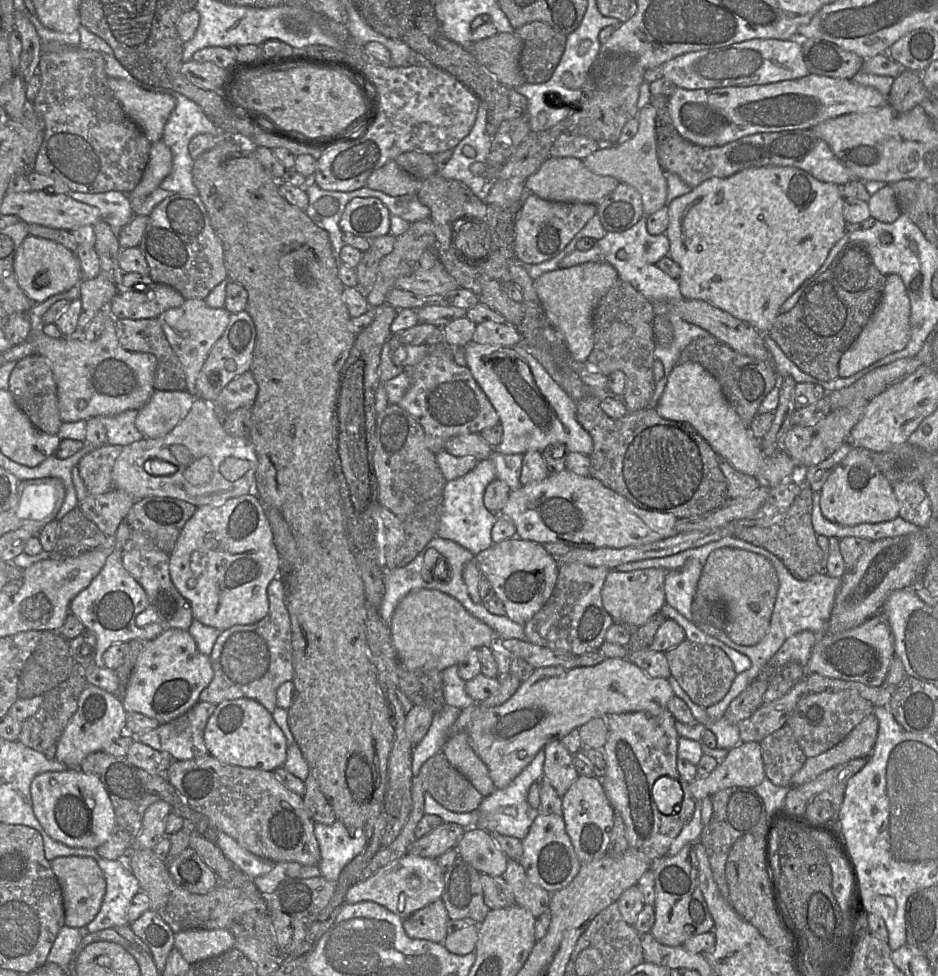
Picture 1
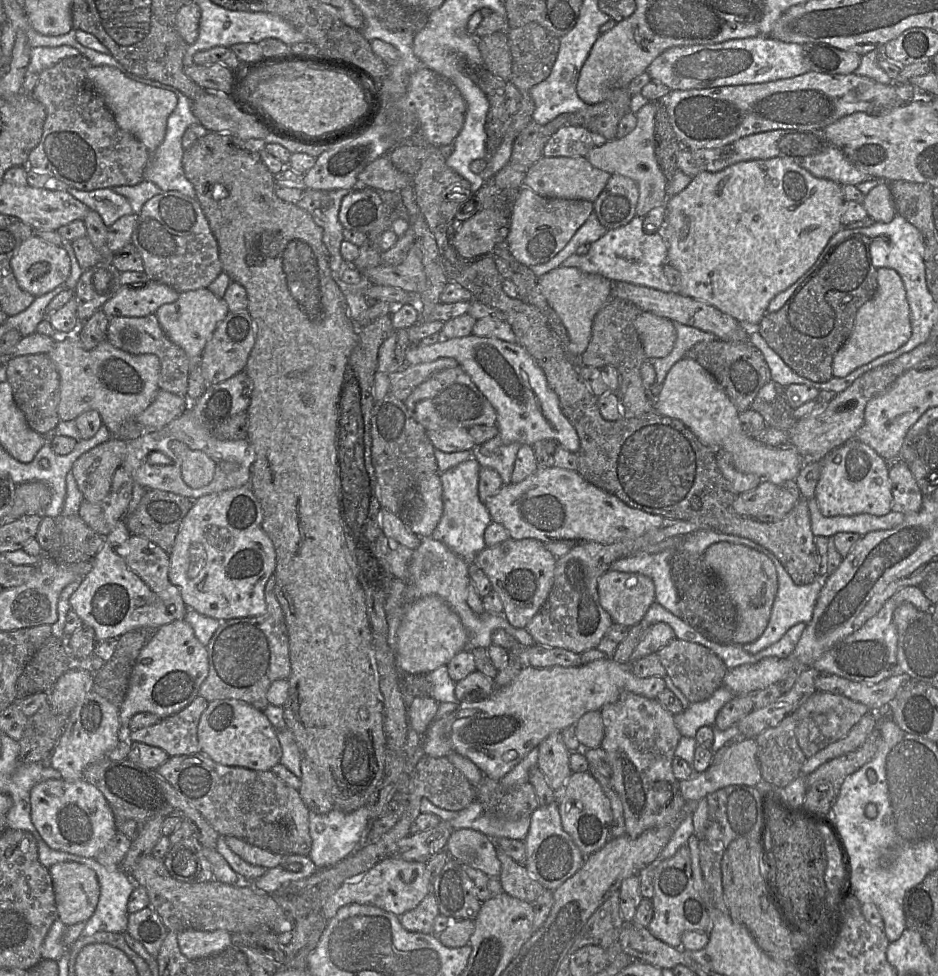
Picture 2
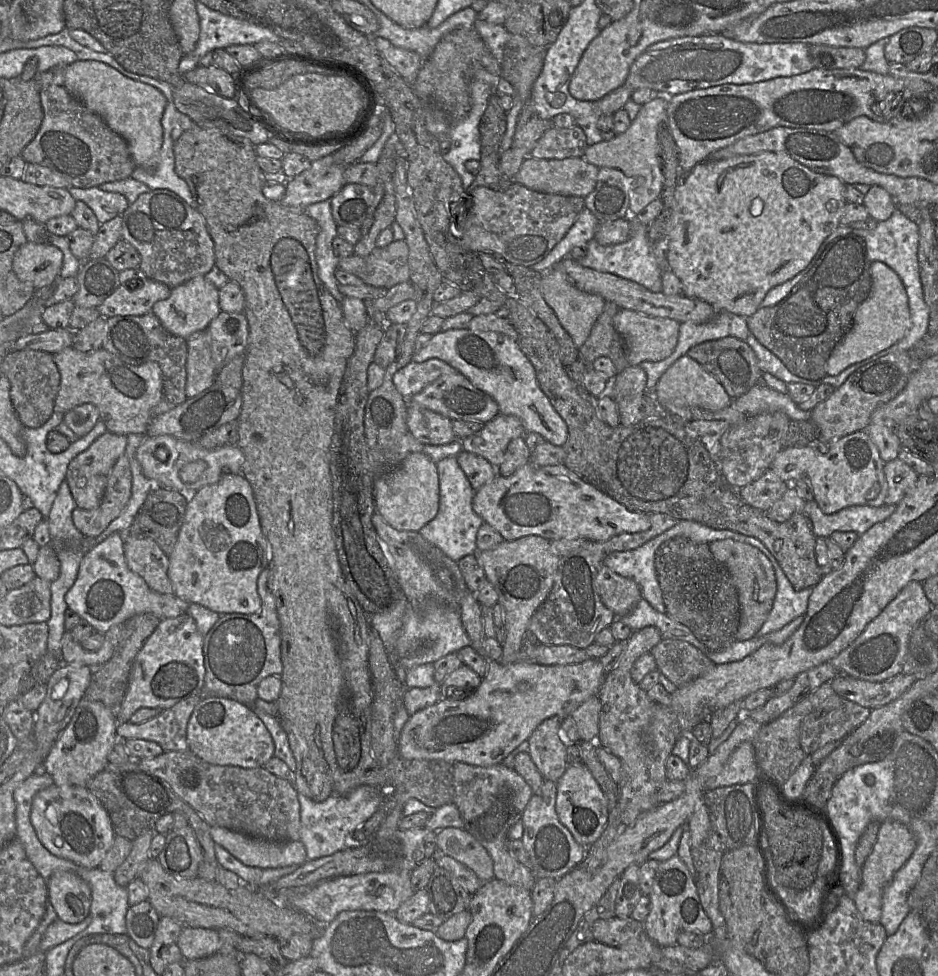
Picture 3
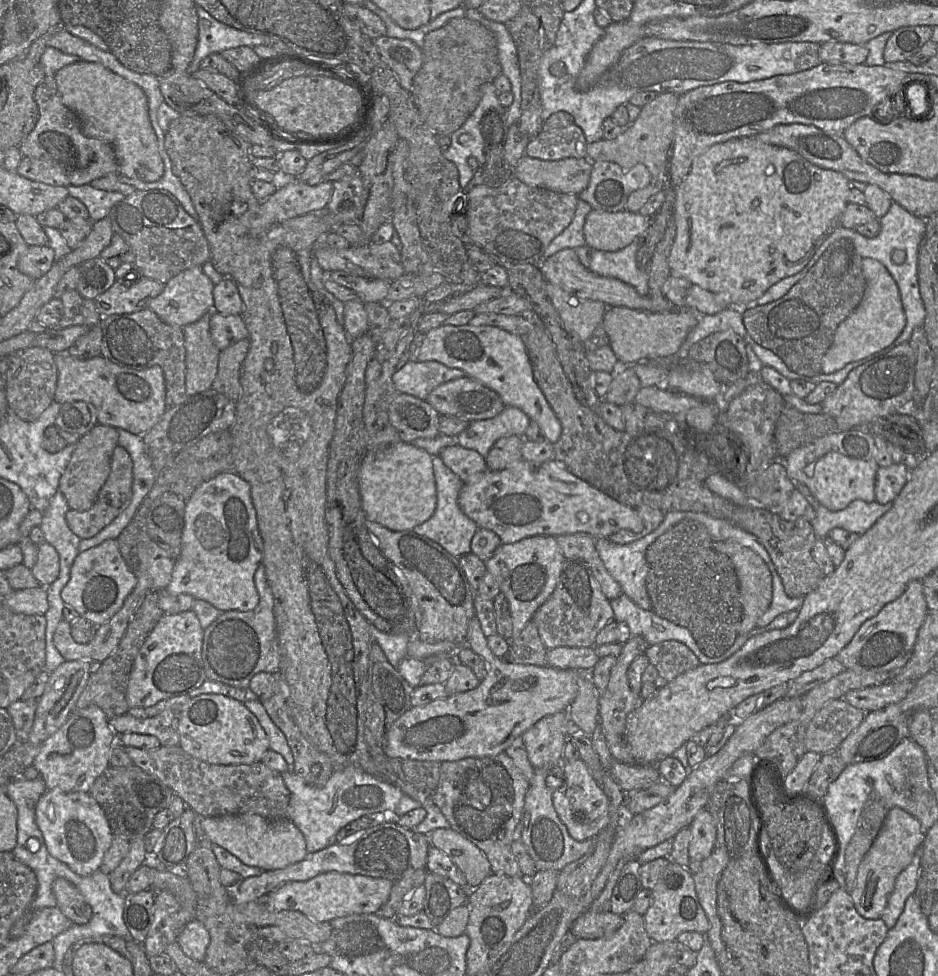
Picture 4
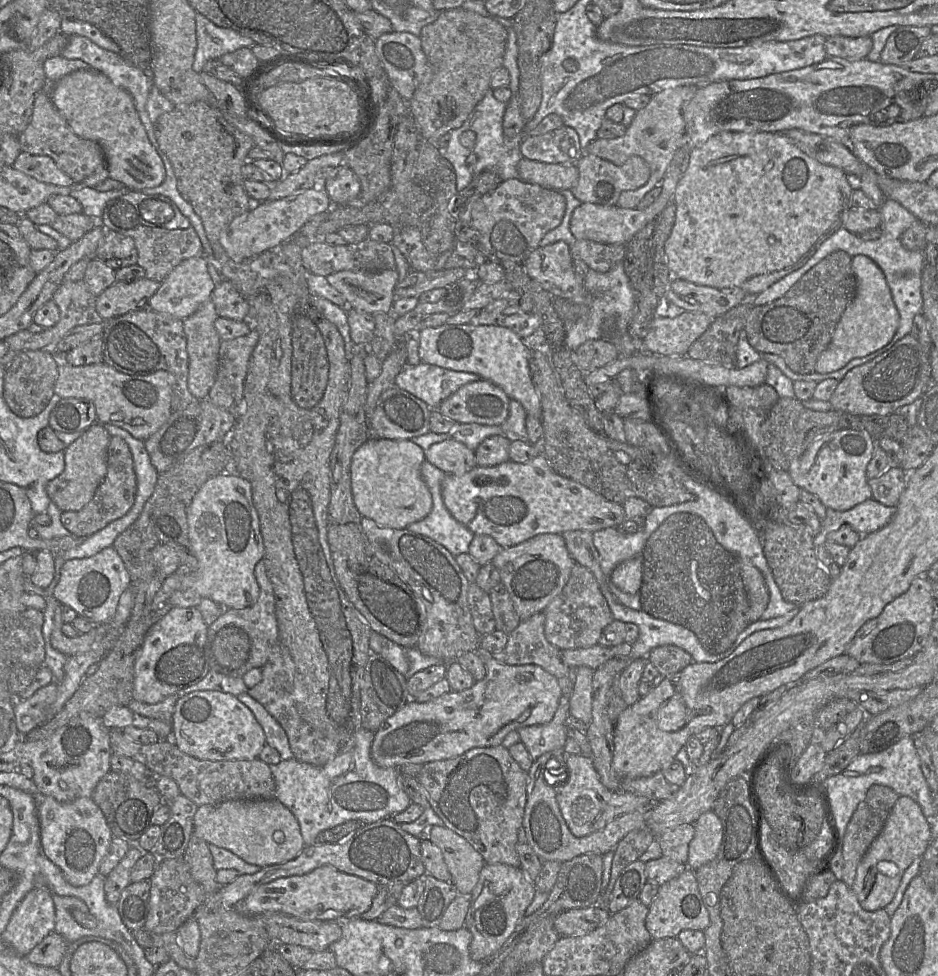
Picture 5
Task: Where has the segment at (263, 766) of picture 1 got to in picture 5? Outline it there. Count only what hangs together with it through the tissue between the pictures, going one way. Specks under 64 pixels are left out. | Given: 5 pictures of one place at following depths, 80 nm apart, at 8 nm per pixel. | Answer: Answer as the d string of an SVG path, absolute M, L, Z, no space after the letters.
M216 691L190 692L177 701L172 715L172 741L185 754L199 760L254 760L266 744L261 725L236 696Z

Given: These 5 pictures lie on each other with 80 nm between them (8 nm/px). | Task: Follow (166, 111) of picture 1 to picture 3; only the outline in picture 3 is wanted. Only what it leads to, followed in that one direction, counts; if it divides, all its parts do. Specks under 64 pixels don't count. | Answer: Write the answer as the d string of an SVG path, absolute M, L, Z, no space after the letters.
M75 61L65 68L64 83L67 91L87 109L102 117L108 127L128 144L137 165L155 170L163 143L162 117L167 99L157 88L135 81L111 66L99 61Z

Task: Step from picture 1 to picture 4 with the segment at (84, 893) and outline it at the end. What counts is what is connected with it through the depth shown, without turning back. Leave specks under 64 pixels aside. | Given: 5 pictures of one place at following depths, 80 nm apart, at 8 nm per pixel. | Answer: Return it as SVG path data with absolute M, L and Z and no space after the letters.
M57 878L52 890L61 912L78 925L87 924L92 918L92 909L79 890L65 878Z

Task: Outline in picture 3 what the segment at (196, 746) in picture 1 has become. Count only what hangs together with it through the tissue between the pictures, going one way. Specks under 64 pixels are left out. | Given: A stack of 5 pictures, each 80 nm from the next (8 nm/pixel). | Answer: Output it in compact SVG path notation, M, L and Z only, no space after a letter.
M198 695L190 696L140 724L118 723L117 738L152 741L160 745L164 752L188 751L187 725L200 700Z

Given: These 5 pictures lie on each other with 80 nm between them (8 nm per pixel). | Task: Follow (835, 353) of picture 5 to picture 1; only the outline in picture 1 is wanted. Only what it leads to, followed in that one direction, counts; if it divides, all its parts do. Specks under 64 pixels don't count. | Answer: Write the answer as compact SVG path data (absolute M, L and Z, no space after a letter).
M886 276L886 283L878 307L853 344L839 361L839 375L848 378L883 357L902 350L910 339L910 300L901 277Z

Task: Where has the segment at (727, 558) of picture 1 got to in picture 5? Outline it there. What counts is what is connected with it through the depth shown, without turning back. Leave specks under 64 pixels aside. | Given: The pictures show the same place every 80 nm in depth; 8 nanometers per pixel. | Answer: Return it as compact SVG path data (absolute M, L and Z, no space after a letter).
M737 557L744 587L749 599L749 621L761 618L769 602L769 592L762 573L747 557Z

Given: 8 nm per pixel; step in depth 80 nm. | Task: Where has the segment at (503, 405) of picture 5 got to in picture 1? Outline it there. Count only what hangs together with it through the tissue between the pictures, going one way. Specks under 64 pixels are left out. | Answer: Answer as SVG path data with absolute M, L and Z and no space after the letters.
M439 343L436 345L430 345L429 352L427 353L427 355L419 363L412 366L411 368L405 368L405 370L409 371L410 386L401 401L398 403L398 405L404 410L406 410L409 414L411 414L414 419L423 427L425 432L426 446L434 454L443 451L445 449L446 443L455 436L470 433L480 434L482 430L499 424L500 419L497 411L495 410L488 397L473 377L470 369L467 366L463 367L456 364L453 358L452 347L449 344Z

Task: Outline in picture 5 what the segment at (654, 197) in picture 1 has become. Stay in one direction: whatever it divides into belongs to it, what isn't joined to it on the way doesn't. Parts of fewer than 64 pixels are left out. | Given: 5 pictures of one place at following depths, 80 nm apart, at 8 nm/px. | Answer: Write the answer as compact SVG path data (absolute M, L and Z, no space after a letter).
M679 86L652 95L649 103L636 112L623 136L613 139L596 138L587 146L586 153L619 166L632 156L641 157L649 165L651 174L647 183L636 190L623 191L619 196L617 206L628 209L636 208L643 197L662 182L676 151L683 145L685 135L683 106L693 98L698 88L698 86Z

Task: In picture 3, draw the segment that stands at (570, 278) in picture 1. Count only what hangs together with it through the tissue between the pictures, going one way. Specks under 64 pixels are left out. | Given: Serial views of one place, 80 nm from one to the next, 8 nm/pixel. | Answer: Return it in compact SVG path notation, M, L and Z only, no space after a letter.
M550 269L543 274L541 292L563 328L571 336L575 346L580 348L588 339L595 321L604 309L606 302L604 298L578 289L561 269Z

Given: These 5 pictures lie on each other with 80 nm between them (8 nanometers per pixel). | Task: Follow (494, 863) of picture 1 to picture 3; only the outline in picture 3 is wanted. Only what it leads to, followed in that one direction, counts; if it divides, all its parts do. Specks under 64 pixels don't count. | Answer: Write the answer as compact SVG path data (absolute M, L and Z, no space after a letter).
M448 827L437 832L437 851L464 864L484 882L494 879L494 863L486 848L466 829Z

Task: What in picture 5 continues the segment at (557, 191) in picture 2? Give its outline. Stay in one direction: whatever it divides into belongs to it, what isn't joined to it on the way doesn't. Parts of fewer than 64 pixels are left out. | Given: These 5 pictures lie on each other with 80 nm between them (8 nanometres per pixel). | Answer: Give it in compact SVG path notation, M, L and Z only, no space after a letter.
M523 157L517 169L524 182L552 190L572 190L579 179L578 169L573 164L545 163Z

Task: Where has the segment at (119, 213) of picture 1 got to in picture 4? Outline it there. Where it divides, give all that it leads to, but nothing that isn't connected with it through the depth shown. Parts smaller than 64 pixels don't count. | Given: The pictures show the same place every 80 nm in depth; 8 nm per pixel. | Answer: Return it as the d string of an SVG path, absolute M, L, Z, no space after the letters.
M90 184L67 188L69 196L79 199L87 207L92 222L108 217L110 209L125 198L121 192L99 190Z

